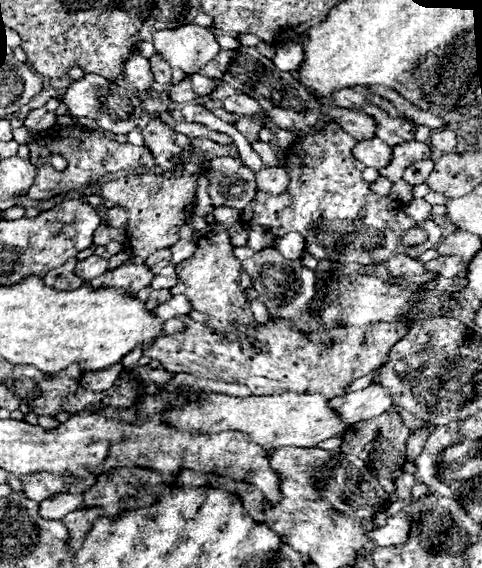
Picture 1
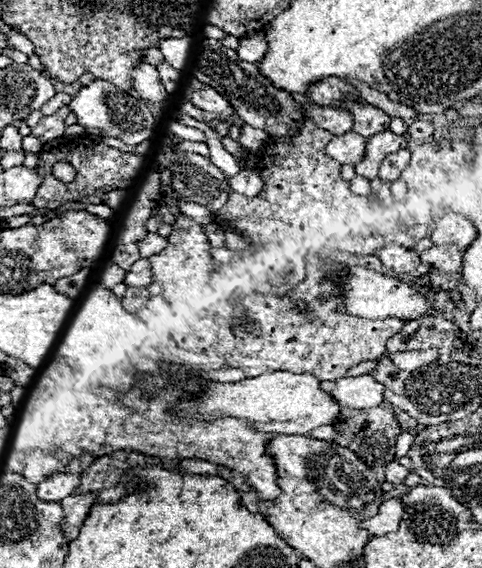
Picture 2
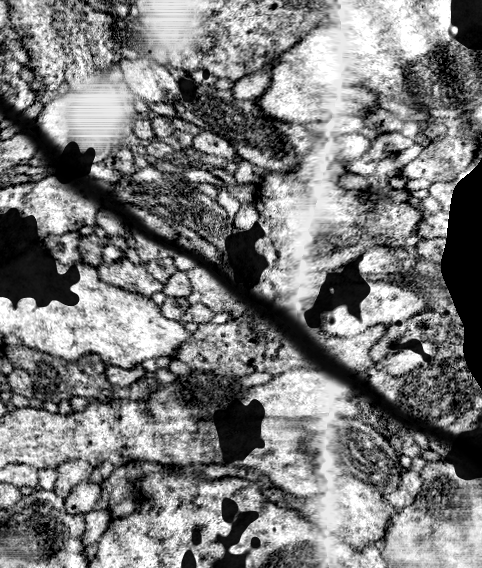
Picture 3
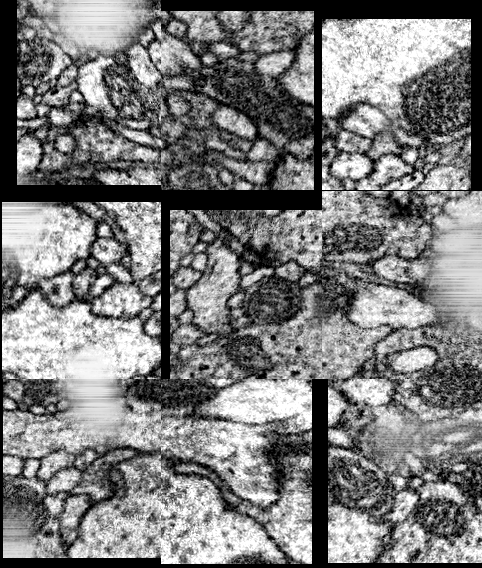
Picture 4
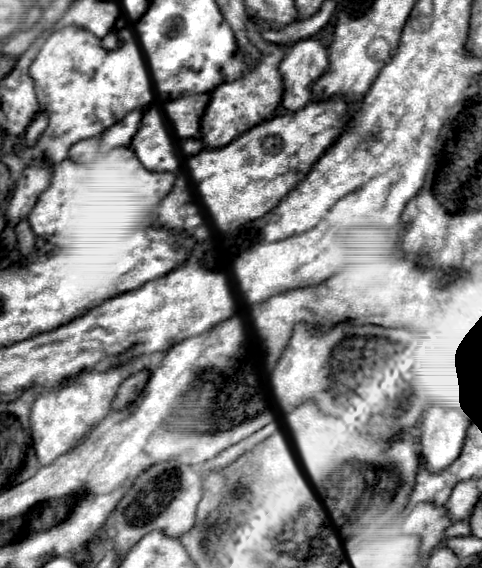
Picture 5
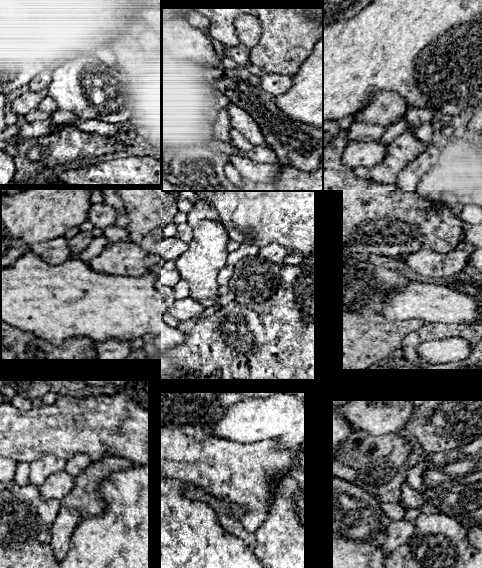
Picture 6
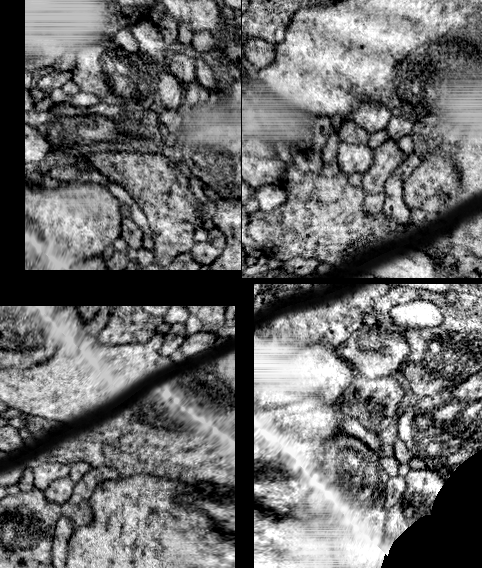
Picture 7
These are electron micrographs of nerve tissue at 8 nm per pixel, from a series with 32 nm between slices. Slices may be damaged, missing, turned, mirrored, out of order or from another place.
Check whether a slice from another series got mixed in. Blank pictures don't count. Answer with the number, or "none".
5

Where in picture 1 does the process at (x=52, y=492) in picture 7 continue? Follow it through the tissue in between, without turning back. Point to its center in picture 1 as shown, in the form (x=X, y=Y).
(x=56, y=509)

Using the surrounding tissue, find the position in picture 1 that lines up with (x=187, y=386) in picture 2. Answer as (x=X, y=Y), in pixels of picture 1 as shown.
(x=193, y=395)

